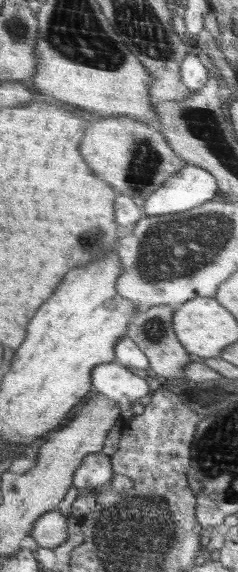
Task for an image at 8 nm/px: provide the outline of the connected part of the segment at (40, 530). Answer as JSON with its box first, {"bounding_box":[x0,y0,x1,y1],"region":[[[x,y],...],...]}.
{"bounding_box":[31,510,68,549],"region":[[[58,510],[43,513],[31,531],[31,537],[36,541],[39,548],[55,549],[68,538],[66,517],[62,516]]]}

